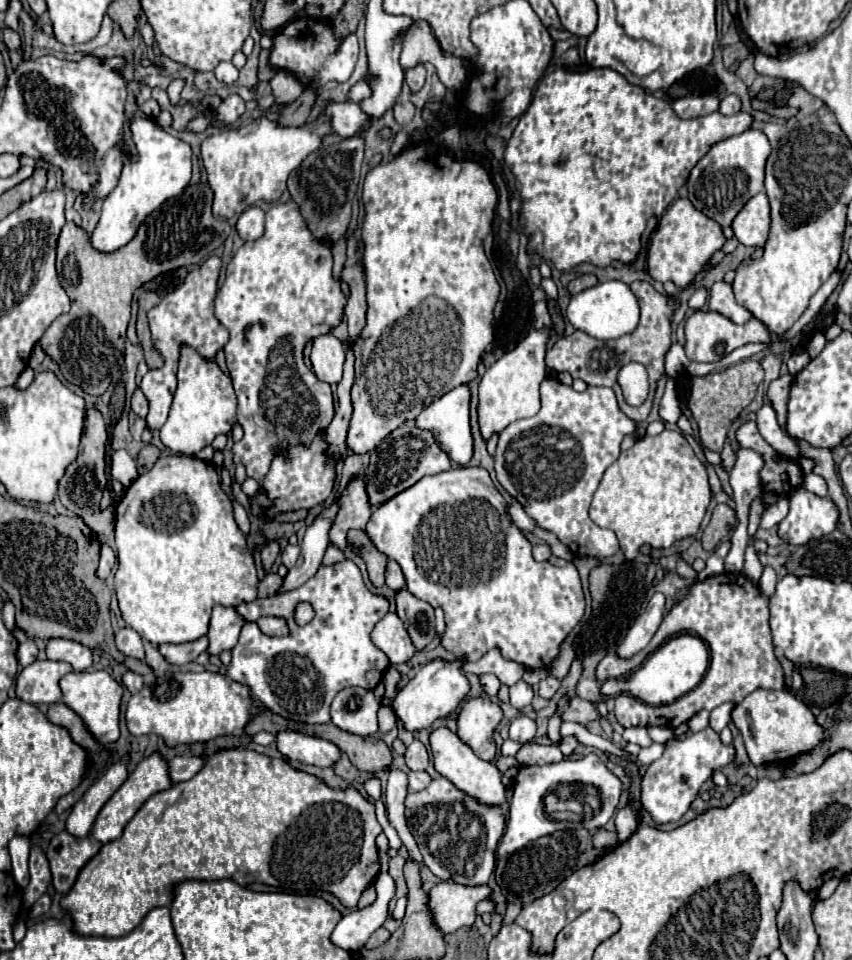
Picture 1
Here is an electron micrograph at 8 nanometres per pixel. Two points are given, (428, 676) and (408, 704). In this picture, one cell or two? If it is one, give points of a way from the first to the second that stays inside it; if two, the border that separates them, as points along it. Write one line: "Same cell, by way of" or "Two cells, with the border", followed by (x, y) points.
Same cell, by way of (423, 694)

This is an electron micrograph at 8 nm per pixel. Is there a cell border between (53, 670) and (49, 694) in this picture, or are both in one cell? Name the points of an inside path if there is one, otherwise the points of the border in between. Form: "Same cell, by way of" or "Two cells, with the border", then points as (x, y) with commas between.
Same cell, by way of (49, 684)

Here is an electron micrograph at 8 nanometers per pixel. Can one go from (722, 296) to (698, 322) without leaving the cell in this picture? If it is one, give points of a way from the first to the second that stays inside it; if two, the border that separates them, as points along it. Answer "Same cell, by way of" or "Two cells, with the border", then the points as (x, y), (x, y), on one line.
Two cells, with the border (709, 310), (721, 313), (721, 315), (724, 315), (737, 325), (744, 325), (752, 318)

